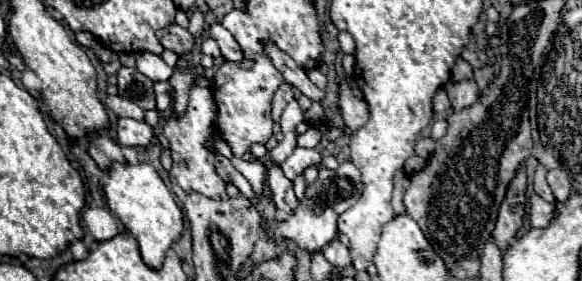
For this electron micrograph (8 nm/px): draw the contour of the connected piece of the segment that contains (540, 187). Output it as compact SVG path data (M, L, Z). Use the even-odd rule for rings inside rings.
M539 165L539 169L535 171L535 177L533 177L533 189L535 189L535 193L541 195L545 201L555 203L555 197L553 197L551 189L549 189L549 185L547 185L547 181L545 181L545 175L547 175L547 169L545 169L543 165Z

